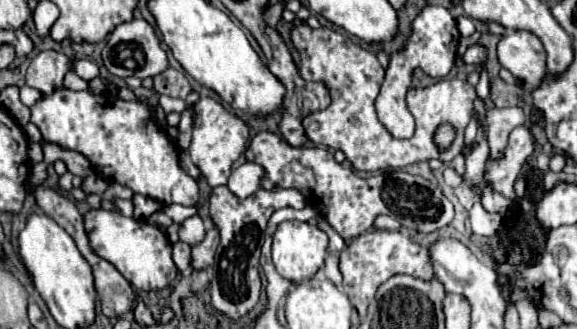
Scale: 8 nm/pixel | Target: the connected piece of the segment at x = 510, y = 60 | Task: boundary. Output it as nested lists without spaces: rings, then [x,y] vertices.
[[[525,30],[507,32],[497,44],[503,68],[529,86],[539,86],[545,76],[545,50],[541,40]]]

